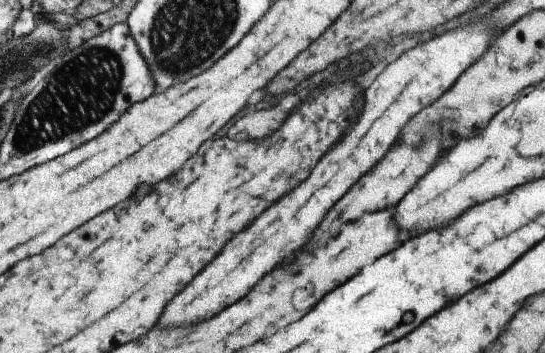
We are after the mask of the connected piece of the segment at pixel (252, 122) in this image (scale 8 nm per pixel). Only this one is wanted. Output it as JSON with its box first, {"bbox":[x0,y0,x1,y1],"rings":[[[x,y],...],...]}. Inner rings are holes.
{"bbox":[228,92,302,141],"rings":[[[288,92],[280,100],[280,103],[270,108],[256,110],[250,114],[244,115],[242,119],[238,119],[228,129],[228,137],[238,141],[244,139],[262,139],[267,138],[276,130],[282,127],[286,118],[298,108],[301,107],[302,99],[297,93]]]}

